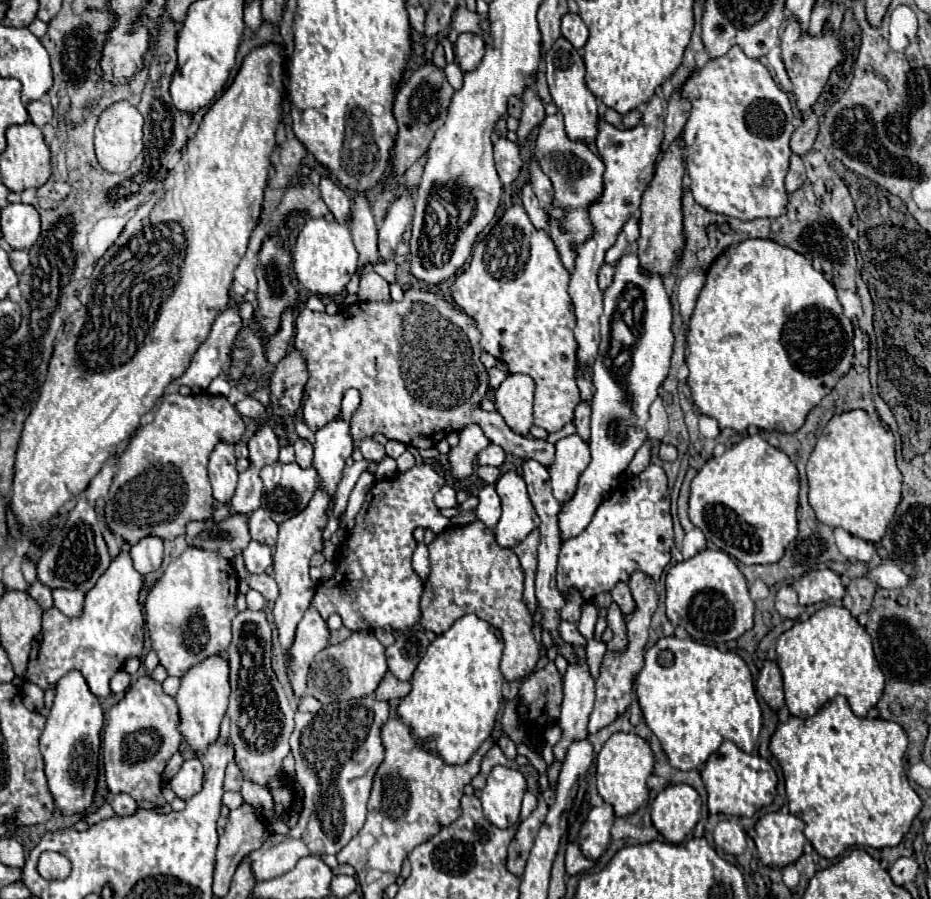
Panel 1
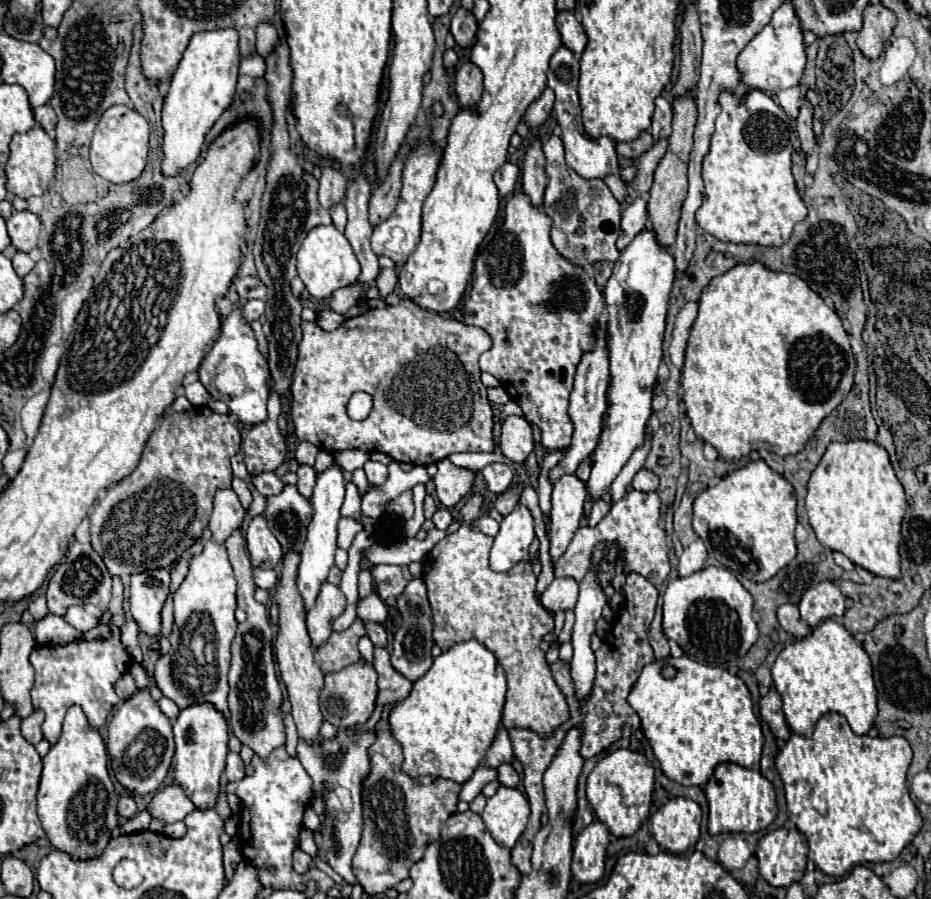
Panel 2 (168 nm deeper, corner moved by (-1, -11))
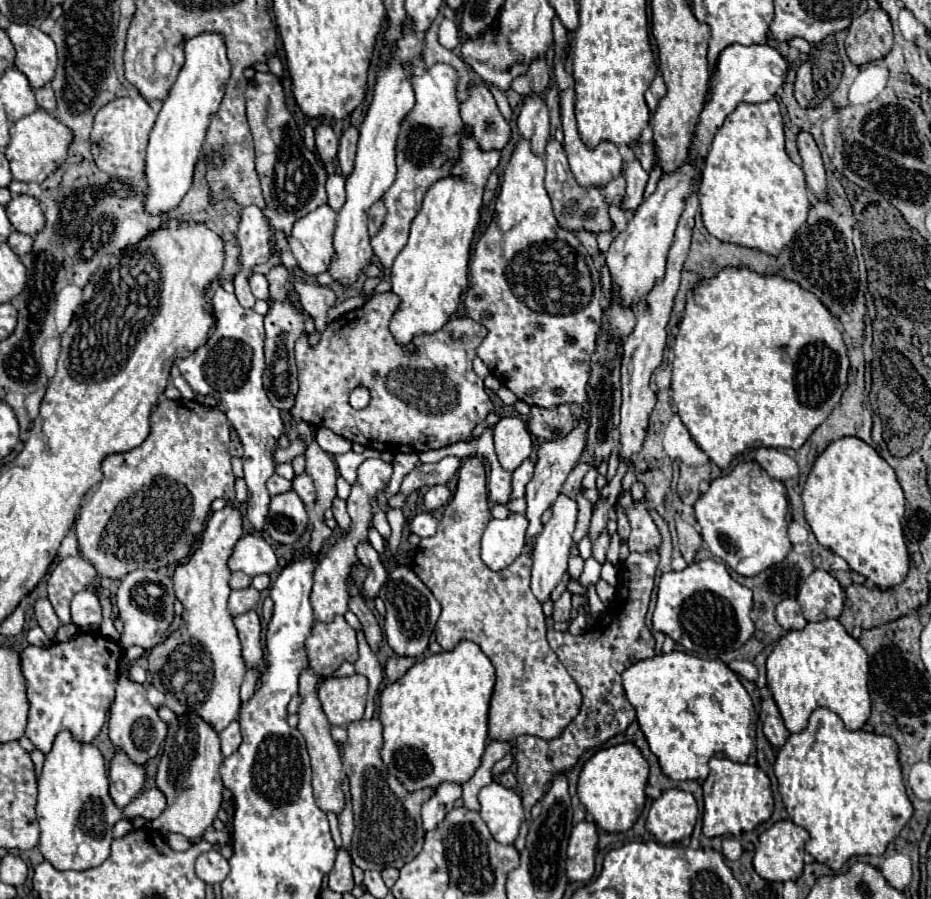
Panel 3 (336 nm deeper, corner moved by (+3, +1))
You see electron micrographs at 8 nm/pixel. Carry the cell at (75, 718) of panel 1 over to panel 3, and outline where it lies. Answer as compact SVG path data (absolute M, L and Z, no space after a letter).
M61 731L53 743L53 749L45 755L45 765L39 775L39 795L37 795L37 821L41 827L39 849L43 857L57 869L91 869L101 865L109 857L111 829L123 819L123 811L113 803L109 795L109 773L103 753L93 743L77 743L71 731Z

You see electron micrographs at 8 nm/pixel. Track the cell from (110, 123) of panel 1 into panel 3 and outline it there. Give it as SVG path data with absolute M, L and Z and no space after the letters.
M141 95L119 97L109 101L105 107L101 107L101 111L97 111L89 139L97 167L121 181L141 175L145 169L145 147L153 125L155 113Z

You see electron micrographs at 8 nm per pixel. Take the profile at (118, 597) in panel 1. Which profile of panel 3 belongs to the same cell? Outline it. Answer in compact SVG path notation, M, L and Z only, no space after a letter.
M79 633L67 643L53 643L49 647L29 645L23 649L21 663L31 703L25 735L35 747L49 753L55 735L63 729L69 729L83 743L97 737L115 697L121 655L121 645L99 633Z

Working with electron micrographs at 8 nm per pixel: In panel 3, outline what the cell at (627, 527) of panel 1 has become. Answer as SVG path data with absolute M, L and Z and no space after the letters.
M623 491L619 495L619 503L621 507L625 507L627 519L631 523L631 535L629 535L629 551L637 551L637 553L649 553L649 551L659 551L661 547L661 533L657 529L657 525L653 523L645 499L635 501L631 497L631 491Z

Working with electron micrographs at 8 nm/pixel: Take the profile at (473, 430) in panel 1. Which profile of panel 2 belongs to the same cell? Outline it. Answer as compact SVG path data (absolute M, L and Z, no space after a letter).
M437 463L437 475L433 477L433 483L437 489L437 503L441 503L445 509L451 509L471 491L473 473L459 467L439 467Z

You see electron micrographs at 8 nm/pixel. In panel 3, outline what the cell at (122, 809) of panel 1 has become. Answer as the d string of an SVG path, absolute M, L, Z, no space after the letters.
M117 749L109 767L109 781L111 781L109 793L119 809L127 807L139 795L143 779L145 779L143 767L131 763L127 755Z

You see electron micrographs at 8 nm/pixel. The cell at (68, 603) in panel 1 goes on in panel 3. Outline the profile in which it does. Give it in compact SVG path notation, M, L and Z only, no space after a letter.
M89 591L77 593L71 601L71 621L77 627L101 623L101 605L99 605L97 595Z

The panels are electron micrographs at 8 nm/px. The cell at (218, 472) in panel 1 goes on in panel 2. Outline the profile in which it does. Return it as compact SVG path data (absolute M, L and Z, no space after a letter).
M233 489L217 491L213 503L215 507L209 519L209 529L213 537L203 545L203 551L191 559L187 577L173 593L175 625L173 633L169 635L171 651L155 663L153 679L161 689L163 697L175 701L179 709L197 703L211 703L229 721L231 713L227 705L227 673L231 663L231 641L239 623L235 619L237 581L227 557L225 541L233 531L243 527L247 511L241 507Z

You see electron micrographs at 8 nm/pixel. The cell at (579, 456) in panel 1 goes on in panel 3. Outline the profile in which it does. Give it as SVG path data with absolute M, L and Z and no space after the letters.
M557 495L557 499L553 501L551 507L553 517L549 519L549 523L543 527L541 535L537 537L535 549L531 553L533 559L533 571L531 571L531 591L539 601L549 599L551 591L555 589L555 585L561 581L563 573L567 571L567 559L569 559L569 549L573 545L573 531L575 531L575 523L577 523L577 501L567 497L567 495Z

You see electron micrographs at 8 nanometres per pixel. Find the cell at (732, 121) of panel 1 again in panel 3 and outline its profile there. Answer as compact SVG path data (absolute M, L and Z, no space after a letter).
M769 99L765 103L739 103L737 109L725 117L725 123L713 135L707 159L703 163L703 181L699 187L701 217L707 231L725 243L743 247L757 247L765 253L777 255L805 223L809 211L809 197L805 191L805 175L785 153L783 119L779 103Z

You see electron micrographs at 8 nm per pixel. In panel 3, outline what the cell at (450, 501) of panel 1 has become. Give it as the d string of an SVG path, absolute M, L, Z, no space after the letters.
M423 511L423 513L419 513L419 515L413 517L409 529L413 533L417 533L419 537L429 537L437 529L437 519L435 519L435 515L431 511Z

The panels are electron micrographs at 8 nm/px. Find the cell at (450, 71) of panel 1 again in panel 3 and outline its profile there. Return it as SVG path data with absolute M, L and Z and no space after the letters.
M443 19L441 27L439 27L439 43L441 43L445 49L449 49L449 51L453 51L453 49L459 45L457 27L455 27L455 23L453 23L453 21Z

